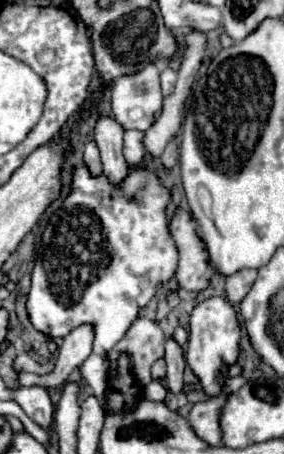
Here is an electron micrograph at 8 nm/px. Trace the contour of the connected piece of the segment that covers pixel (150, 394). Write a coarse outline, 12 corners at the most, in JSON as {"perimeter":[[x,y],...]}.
{"perimeter":[[153,380],[143,388],[147,400],[163,400],[167,388]]}

